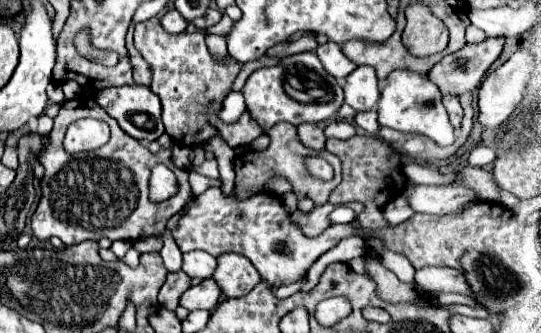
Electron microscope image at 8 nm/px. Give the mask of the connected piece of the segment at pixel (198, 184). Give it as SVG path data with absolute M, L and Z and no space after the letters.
M189 169L189 185L191 185L191 191L195 193L195 195L201 195L205 189L209 189L209 187L221 187L221 181L219 179L209 179L209 177L205 177L205 175L199 175L199 173L195 173L193 169Z

